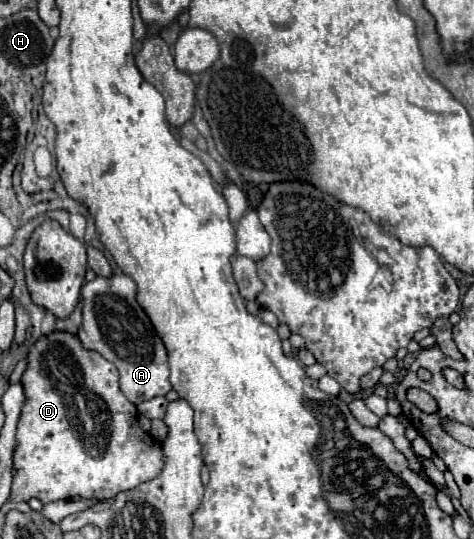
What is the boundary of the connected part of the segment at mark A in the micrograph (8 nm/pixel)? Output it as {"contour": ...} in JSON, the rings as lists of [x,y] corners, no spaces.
{"contour":[[[124,275],[96,277],[82,287],[82,325],[78,337],[86,349],[98,351],[104,359],[116,365],[120,373],[120,389],[134,405],[158,395],[166,395],[172,387],[168,381],[168,357],[162,339],[158,337],[148,315],[136,301],[136,283]]]}

